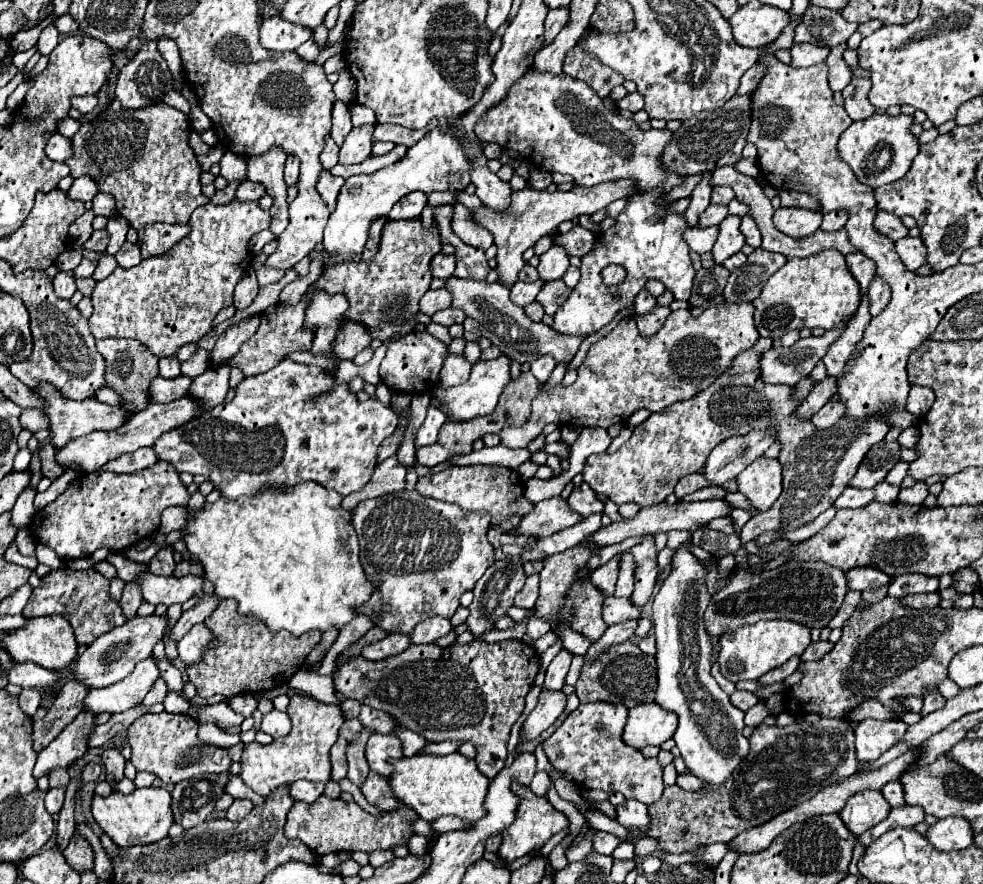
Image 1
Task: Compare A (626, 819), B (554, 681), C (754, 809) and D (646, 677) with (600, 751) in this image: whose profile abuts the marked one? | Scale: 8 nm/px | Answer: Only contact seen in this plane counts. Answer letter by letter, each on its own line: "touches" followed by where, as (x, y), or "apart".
A: touches (637, 800)
B: apart
C: touches (658, 799)
D: touches (606, 701)

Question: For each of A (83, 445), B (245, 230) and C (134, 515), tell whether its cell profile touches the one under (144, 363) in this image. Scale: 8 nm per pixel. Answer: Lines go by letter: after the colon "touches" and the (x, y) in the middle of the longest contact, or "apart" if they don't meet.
A: touches (140, 409)
B: touches (133, 339)
C: apart

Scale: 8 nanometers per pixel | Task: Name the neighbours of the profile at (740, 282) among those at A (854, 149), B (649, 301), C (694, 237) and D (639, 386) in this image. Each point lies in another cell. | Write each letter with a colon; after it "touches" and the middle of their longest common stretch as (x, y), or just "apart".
A: apart
B: apart
C: apart
D: touches (737, 303)

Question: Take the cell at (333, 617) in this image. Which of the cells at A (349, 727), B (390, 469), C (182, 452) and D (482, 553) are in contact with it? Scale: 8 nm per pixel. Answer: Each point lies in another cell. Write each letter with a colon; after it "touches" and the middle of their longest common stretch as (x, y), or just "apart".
A: apart
B: touches (343, 507)
C: touches (285, 488)
D: touches (361, 565)

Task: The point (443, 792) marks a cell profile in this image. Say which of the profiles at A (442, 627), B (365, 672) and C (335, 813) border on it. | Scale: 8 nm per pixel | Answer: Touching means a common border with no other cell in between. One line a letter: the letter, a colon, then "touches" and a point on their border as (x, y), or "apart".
A: apart
B: touches (481, 771)
C: touches (410, 809)

